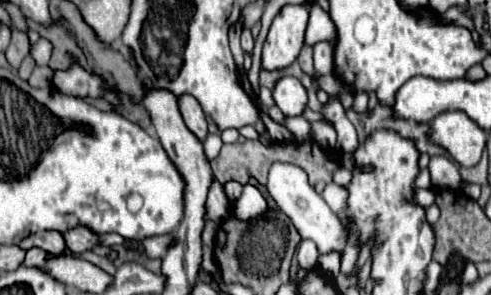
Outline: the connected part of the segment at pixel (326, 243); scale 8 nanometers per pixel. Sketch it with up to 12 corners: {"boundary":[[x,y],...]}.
{"boundary":[[273,163],[267,191],[319,253],[343,253],[339,217],[291,163]]}

